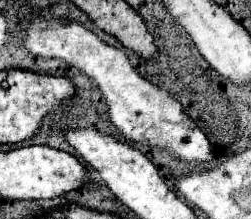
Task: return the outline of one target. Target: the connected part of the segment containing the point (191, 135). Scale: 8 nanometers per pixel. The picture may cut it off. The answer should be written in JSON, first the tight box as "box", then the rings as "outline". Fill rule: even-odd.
{"box":[24,19,212,163],"outline":[[[38,19],[24,35],[24,41],[30,53],[64,59],[72,67],[92,77],[98,83],[102,95],[106,97],[110,121],[118,127],[126,141],[164,149],[184,163],[206,163],[212,159],[206,135],[196,127],[196,123],[186,113],[182,113],[180,103],[160,87],[140,77],[120,49],[106,45],[80,23],[64,25],[62,21]]]}

